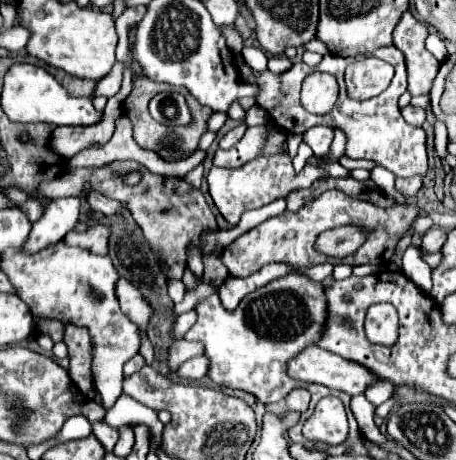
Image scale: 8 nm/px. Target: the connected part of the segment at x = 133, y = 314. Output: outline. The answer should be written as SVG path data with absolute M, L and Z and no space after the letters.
M119 279L117 281L117 297L119 297L123 313L139 327L139 335L141 335L139 353L145 357L147 365L151 365L151 361L153 361L153 345L147 339L147 325L149 325L149 321L153 317L151 303L143 297L143 293L139 293L139 287L135 287L129 279Z

